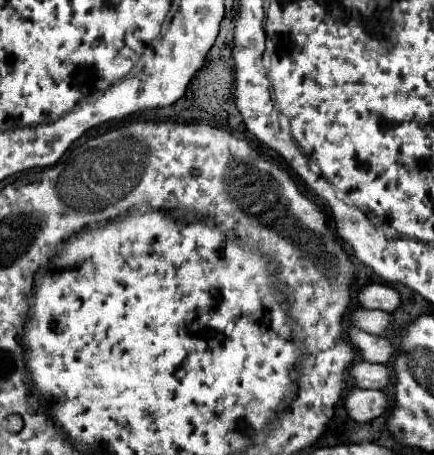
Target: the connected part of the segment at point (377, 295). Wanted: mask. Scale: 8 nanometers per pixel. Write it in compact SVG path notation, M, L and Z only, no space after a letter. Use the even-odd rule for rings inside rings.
M367 284L359 290L357 302L361 308L377 308L383 312L393 312L399 306L399 294L387 284Z

